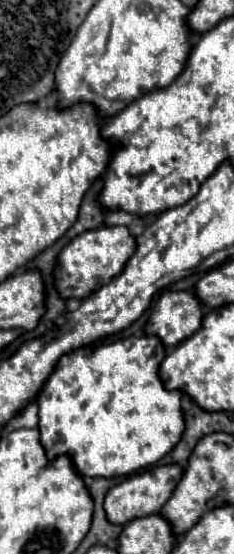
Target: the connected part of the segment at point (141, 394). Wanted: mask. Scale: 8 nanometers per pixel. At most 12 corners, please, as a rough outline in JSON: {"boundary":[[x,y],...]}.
{"boundary":[[155,335],[79,347],[43,385],[47,457],[151,469],[181,439]]}

